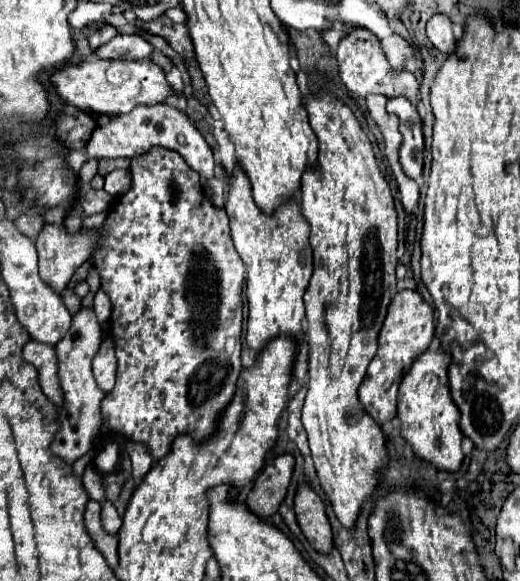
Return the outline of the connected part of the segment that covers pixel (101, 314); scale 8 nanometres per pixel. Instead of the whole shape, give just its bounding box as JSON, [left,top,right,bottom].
[95,289,111,325]

